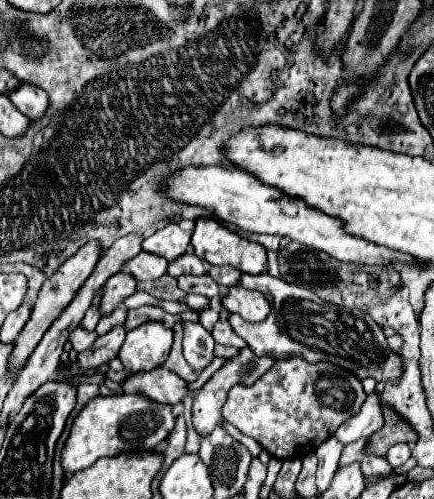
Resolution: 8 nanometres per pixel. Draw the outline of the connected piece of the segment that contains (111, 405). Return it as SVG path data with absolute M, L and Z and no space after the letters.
M99 395L91 399L75 417L71 435L63 449L63 467L69 473L91 467L101 457L113 457L125 451L153 451L175 427L171 405L155 403L145 395Z

